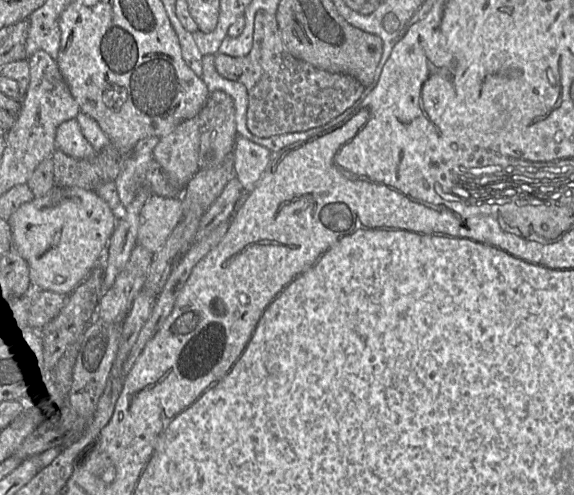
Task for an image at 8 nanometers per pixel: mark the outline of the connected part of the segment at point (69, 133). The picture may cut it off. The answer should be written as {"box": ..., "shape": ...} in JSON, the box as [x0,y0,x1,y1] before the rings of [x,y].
{"box":[56,119,97,159],"shape":[[[70,119],[57,128],[56,148],[76,159],[91,159],[97,151],[83,135],[77,119]]]}

